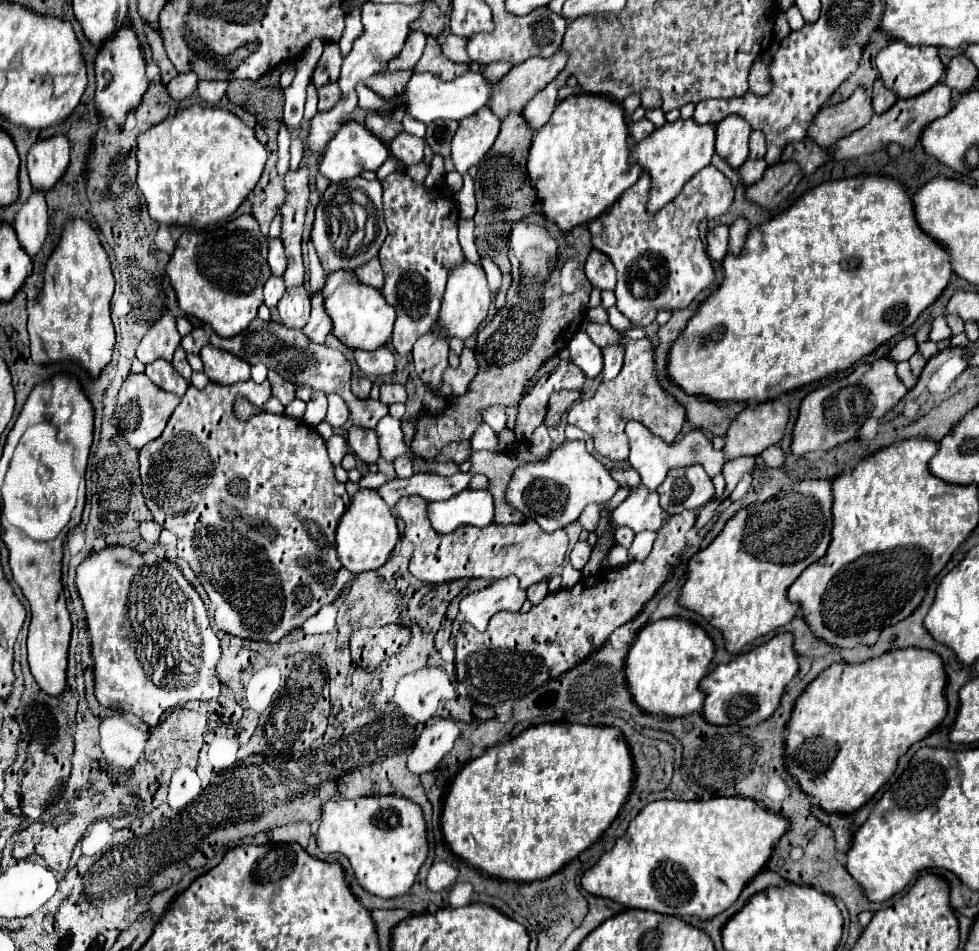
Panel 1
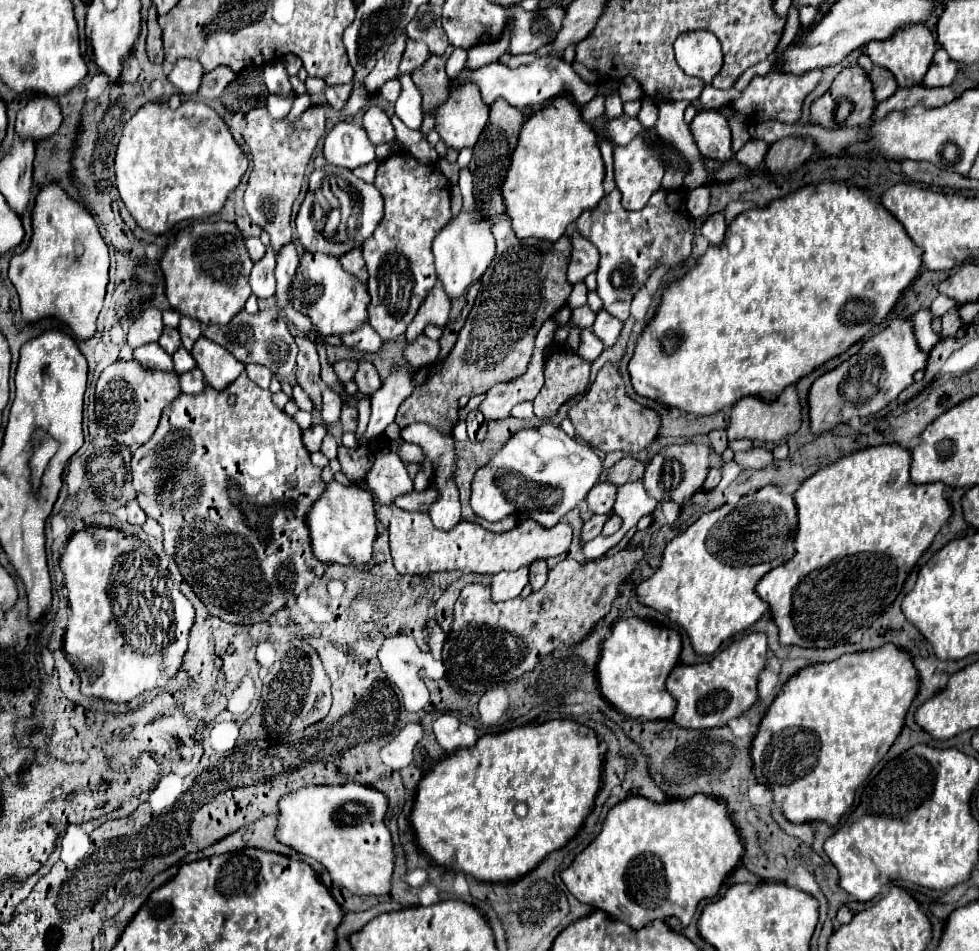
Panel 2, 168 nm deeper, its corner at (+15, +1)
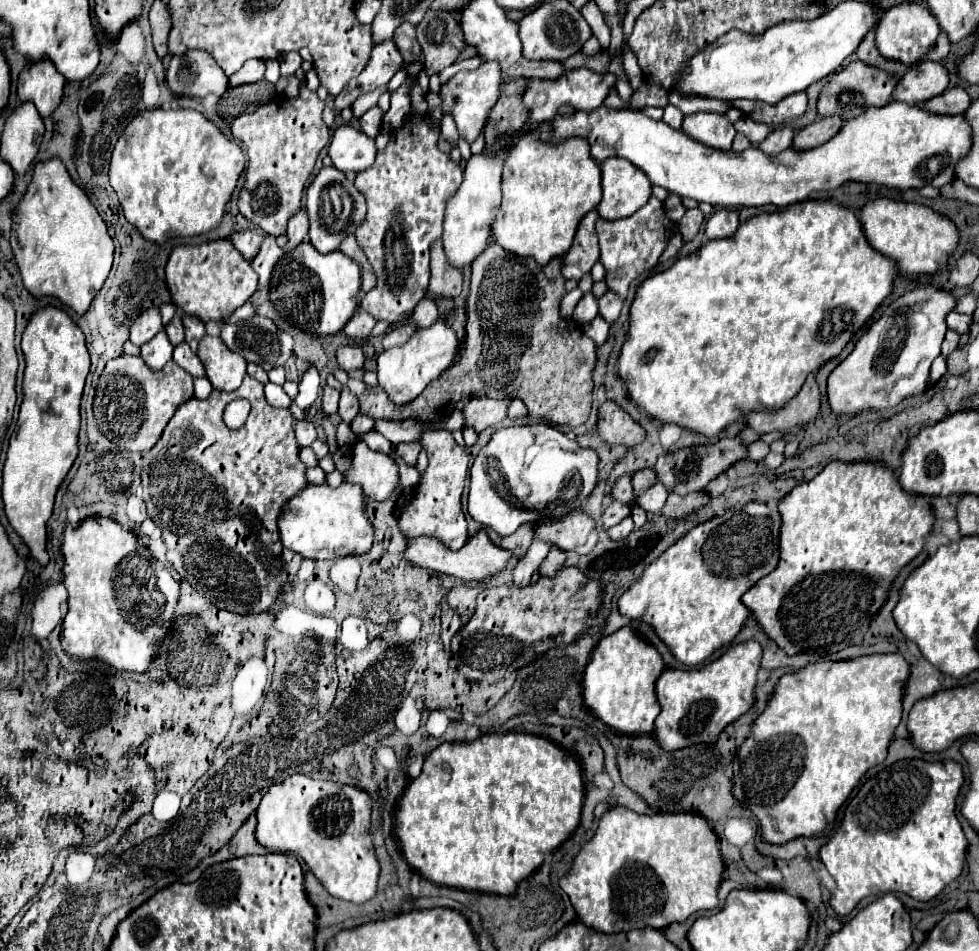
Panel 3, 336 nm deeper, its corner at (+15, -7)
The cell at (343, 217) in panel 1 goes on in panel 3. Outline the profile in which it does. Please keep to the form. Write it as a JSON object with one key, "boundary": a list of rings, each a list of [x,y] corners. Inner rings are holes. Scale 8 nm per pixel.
{"boundary":[[[322,168],[306,190],[306,212],[308,212],[308,222],[310,222],[308,236],[310,236],[312,246],[320,254],[330,254],[330,252],[338,250],[340,242],[348,234],[354,234],[358,230],[358,226],[364,224],[368,208],[366,208],[364,194],[360,194],[360,190],[356,190],[354,182],[350,182],[344,172],[340,172],[336,168]],[[334,198],[340,198],[340,210],[334,208]]]}

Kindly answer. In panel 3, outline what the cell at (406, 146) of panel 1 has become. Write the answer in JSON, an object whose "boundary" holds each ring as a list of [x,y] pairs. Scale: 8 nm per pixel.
{"boundary":[[[376,106],[372,110],[368,110],[362,118],[360,118],[360,124],[362,124],[362,132],[366,132],[368,138],[376,138],[380,134],[380,126],[382,126],[382,118],[384,118],[384,112]]]}

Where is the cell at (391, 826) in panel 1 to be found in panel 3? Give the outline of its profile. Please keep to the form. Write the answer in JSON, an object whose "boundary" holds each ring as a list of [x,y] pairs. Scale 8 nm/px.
{"boundary":[[[292,774],[284,782],[274,784],[264,794],[256,810],[258,818],[256,840],[270,852],[298,854],[332,896],[362,904],[376,896],[378,874],[380,874],[380,864],[370,836],[370,826],[372,826],[370,812],[372,812],[372,796],[364,790],[352,786],[338,786],[336,782],[328,780],[312,780],[304,774]]]}

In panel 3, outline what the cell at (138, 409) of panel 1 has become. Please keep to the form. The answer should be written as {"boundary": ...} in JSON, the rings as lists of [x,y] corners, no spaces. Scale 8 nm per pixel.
{"boundary":[[[120,356],[110,360],[98,380],[94,396],[94,416],[98,428],[116,446],[130,452],[148,452],[162,436],[162,430],[176,408],[194,396],[192,376],[168,362],[162,370],[150,370],[142,358]]]}

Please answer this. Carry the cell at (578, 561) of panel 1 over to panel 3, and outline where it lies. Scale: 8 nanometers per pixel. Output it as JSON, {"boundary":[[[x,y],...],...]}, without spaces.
{"boundary":[[[612,502],[612,504],[606,508],[606,512],[602,514],[602,528],[608,530],[610,526],[616,526],[616,524],[622,522],[626,516],[630,516],[630,512],[632,512],[632,504],[620,506],[618,502]]]}

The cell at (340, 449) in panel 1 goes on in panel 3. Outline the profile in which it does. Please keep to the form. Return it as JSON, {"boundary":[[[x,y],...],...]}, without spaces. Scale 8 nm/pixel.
{"boundary":[[[296,420],[296,438],[300,442],[300,446],[312,446],[312,442],[316,440],[316,428],[310,420]]]}

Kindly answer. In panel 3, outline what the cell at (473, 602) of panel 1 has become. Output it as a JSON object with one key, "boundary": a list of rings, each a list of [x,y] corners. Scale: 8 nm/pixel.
{"boundary":[[[532,542],[530,550],[516,562],[516,566],[512,570],[512,584],[518,588],[526,588],[530,584],[532,574],[540,568],[548,550],[550,550],[550,546],[544,546],[542,542]]]}

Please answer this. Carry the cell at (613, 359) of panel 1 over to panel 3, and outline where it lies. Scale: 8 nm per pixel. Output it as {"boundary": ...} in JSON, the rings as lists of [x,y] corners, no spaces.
{"boundary":[[[606,292],[600,300],[598,300],[598,306],[600,306],[600,316],[608,322],[608,324],[614,324],[614,320],[620,316],[620,310],[622,310],[622,302],[612,294],[612,292]]]}

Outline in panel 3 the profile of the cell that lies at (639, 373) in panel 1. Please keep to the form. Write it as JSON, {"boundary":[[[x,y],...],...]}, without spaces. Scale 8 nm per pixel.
{"boundary":[[[608,400],[598,408],[598,436],[608,446],[632,448],[646,438],[646,430],[616,402]]]}

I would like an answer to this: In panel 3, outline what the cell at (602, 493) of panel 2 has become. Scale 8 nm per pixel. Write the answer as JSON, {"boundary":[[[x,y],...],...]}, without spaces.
{"boundary":[[[624,474],[624,476],[620,476],[620,478],[616,480],[616,484],[614,484],[612,490],[610,490],[612,500],[618,500],[618,502],[622,502],[622,504],[632,502],[634,492],[632,492],[632,486],[630,486],[630,476],[632,476],[632,474]]]}

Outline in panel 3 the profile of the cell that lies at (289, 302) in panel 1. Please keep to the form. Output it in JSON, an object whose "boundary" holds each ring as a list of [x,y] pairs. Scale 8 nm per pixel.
{"boundary":[[[300,210],[294,218],[290,218],[286,236],[288,236],[288,244],[284,246],[286,254],[290,254],[298,244],[302,244],[308,238],[308,216],[304,214],[304,210]]]}

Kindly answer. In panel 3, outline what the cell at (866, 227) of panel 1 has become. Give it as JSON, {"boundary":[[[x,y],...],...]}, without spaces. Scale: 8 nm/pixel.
{"boundary":[[[804,200],[804,202],[796,202],[772,214],[752,216],[750,220],[738,226],[732,238],[710,240],[692,256],[680,258],[666,272],[660,272],[640,284],[636,298],[632,302],[632,308],[630,308],[630,330],[628,330],[628,340],[622,348],[618,376],[626,382],[626,388],[634,404],[646,410],[652,418],[660,422],[672,422],[676,426],[682,426],[682,428],[688,428],[706,436],[716,436],[720,430],[724,430],[728,424],[732,424],[740,416],[746,416],[758,410],[780,410],[786,402],[790,402],[796,396],[796,392],[802,388],[806,376],[818,370],[824,362],[836,358],[844,350],[844,346],[854,338],[854,334],[862,330],[862,326],[870,320],[876,308],[892,294],[896,274],[898,274],[896,262],[876,252],[870,246],[858,216],[842,204],[836,204],[830,200]]]}

